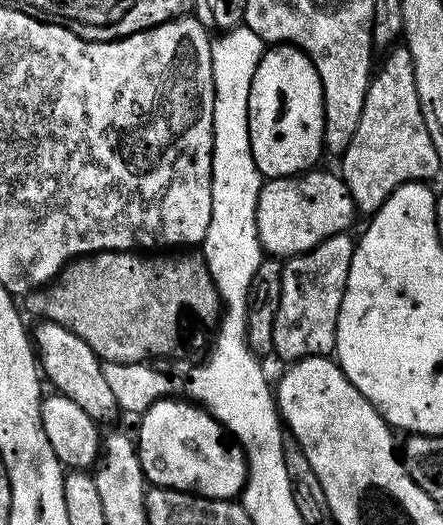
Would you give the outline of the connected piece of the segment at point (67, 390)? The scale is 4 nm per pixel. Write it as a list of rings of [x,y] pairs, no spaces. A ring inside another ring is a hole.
[[[43,320],[32,331],[32,341],[35,345],[39,362],[45,378],[52,381],[61,396],[72,399],[78,407],[82,407],[89,417],[101,421],[119,410],[115,395],[109,390],[108,381],[104,378],[101,358],[84,343],[79,336],[68,331],[63,325],[54,321]]]

